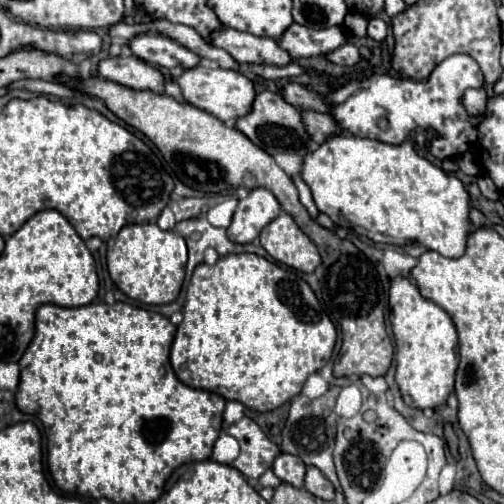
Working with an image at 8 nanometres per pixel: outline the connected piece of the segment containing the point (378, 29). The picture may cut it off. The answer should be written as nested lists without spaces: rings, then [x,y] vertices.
[[[371,18],[369,28],[367,28],[367,36],[377,42],[383,42],[387,36],[387,22],[381,18]]]

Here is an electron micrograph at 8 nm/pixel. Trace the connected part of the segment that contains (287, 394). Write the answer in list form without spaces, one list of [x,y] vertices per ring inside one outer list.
[[[229,254],[219,258],[219,262],[215,266],[207,266],[201,264],[195,268],[193,276],[191,276],[191,284],[187,288],[187,300],[185,300],[185,308],[183,308],[183,322],[177,326],[177,334],[175,334],[175,342],[171,346],[171,366],[177,374],[177,378],[191,386],[191,388],[201,388],[201,390],[213,390],[217,394],[221,394],[225,400],[237,400],[241,404],[245,404],[251,410],[257,412],[269,412],[275,410],[279,406],[283,406],[287,400],[291,400],[293,396],[297,396],[305,384],[305,380],[315,374],[319,368],[323,368],[331,354],[333,354],[333,346],[337,340],[337,332],[333,322],[329,320],[329,316],[323,312],[315,292],[311,290],[311,286],[295,272],[295,270],[285,270],[275,262],[269,262],[263,256],[257,254]]]

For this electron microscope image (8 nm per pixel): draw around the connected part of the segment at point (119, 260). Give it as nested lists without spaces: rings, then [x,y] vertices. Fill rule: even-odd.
[[[127,224],[121,228],[115,244],[107,250],[107,268],[121,292],[143,304],[169,304],[183,286],[187,264],[187,246],[181,236],[161,230],[157,224]]]

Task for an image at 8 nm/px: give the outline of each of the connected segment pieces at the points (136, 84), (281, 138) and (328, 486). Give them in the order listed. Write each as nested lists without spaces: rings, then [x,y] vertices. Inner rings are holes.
[[[109,56],[97,66],[99,76],[133,90],[153,90],[163,94],[163,74],[139,58]]]
[[[261,92],[255,96],[251,110],[235,120],[235,128],[241,130],[253,144],[263,148],[267,154],[277,152],[291,152],[291,154],[307,154],[309,152],[309,134],[305,134],[305,126],[301,126],[301,112],[289,106],[279,94],[275,92]]]
[[[307,466],[305,490],[309,490],[313,496],[321,500],[333,500],[333,484],[315,466]]]

